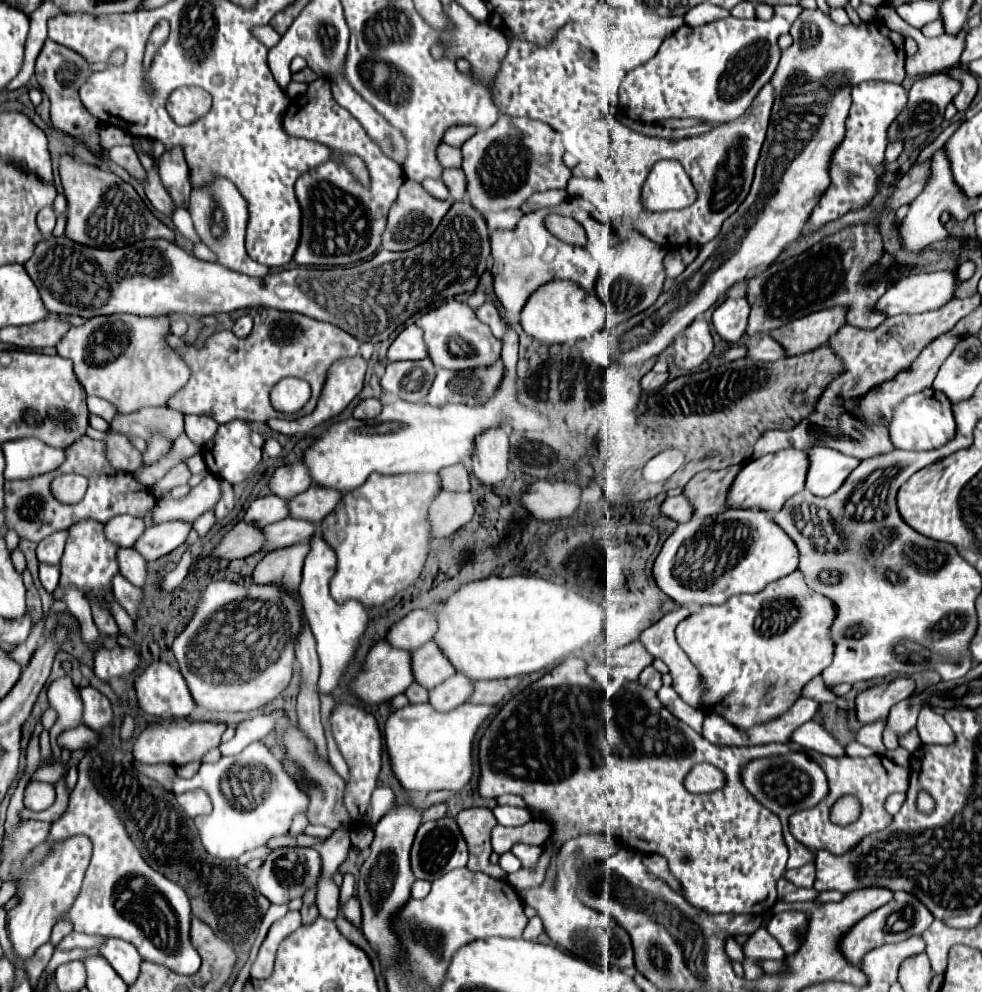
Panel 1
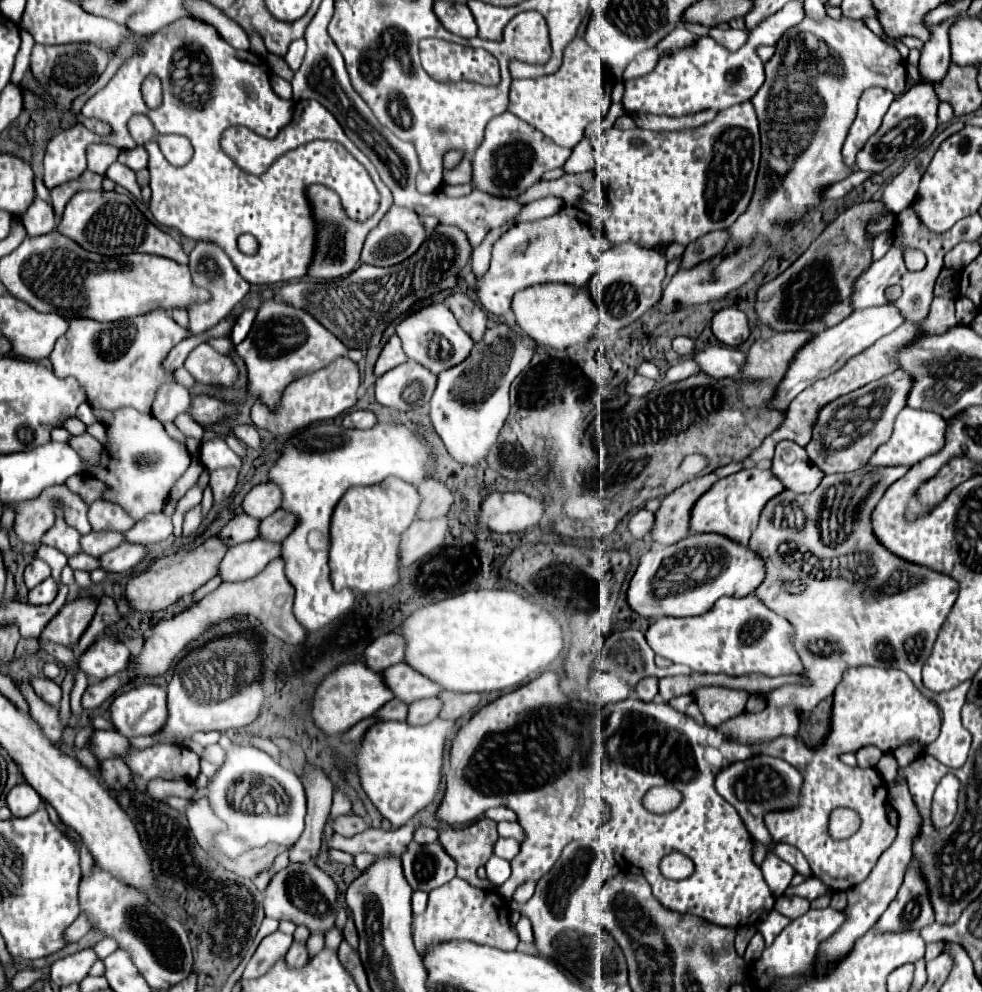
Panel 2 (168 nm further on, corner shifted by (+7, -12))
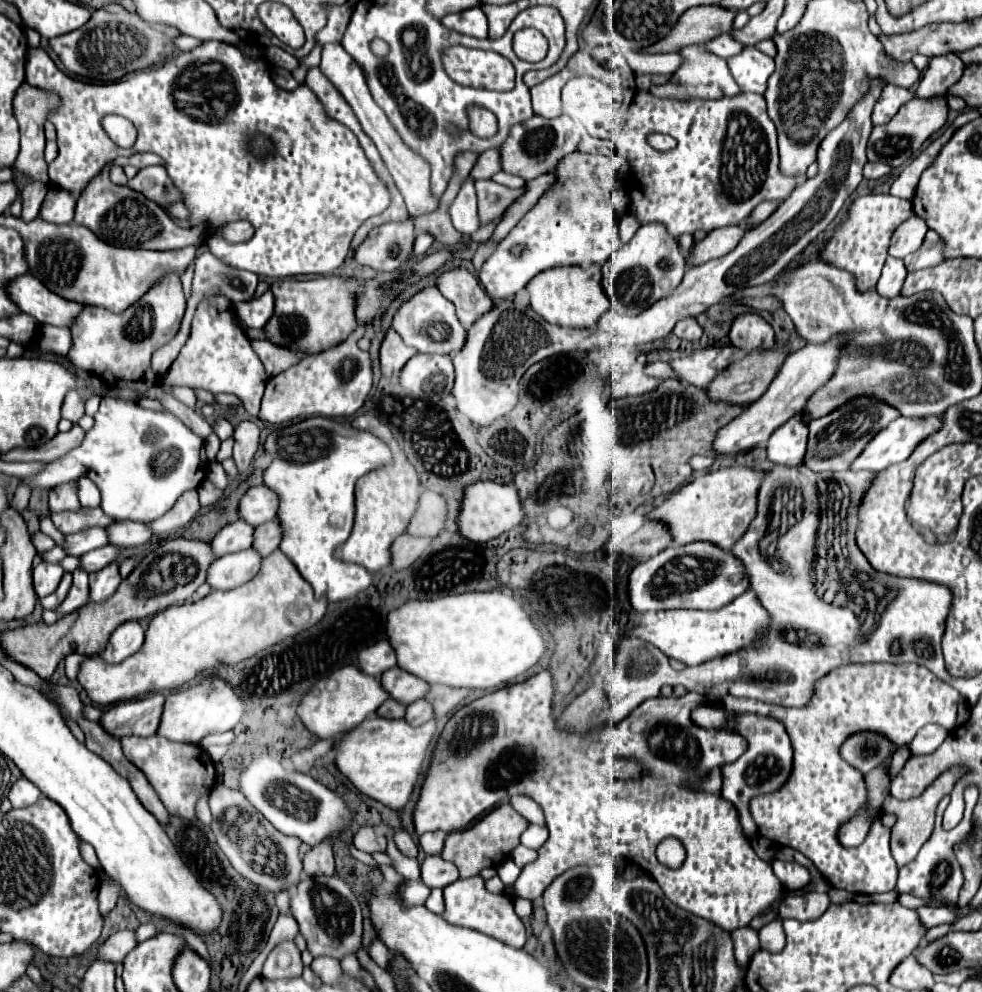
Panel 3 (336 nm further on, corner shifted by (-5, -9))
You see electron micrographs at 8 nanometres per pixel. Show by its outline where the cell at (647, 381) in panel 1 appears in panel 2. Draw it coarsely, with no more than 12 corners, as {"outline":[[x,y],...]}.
{"outline":[[636,374],[626,384],[630,396],[646,396],[656,384]]}

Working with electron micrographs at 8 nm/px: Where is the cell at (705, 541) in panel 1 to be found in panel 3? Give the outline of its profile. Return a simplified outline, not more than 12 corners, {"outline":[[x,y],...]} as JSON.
{"outline":[[706,543],[638,563],[640,613],[712,611],[746,589],[734,555]]}

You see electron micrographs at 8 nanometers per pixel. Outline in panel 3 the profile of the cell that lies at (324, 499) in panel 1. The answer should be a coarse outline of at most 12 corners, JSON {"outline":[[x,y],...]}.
{"outline":[[276,519],[254,529],[252,547],[262,557],[278,549],[282,531]]}

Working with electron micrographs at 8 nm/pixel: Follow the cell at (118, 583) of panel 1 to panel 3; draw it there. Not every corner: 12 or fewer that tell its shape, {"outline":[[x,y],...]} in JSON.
{"outline":[[76,569],[66,601],[56,609],[66,615],[88,603],[88,573]]}

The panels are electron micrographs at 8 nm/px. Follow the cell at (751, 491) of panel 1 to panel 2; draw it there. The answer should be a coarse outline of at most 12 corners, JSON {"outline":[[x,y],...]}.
{"outline":[[747,464],[694,506],[692,532],[746,544],[786,490],[771,465]]}

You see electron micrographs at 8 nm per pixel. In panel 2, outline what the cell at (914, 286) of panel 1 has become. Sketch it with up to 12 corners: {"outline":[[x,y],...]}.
{"outline":[[894,304],[856,310],[798,350],[772,408],[788,404],[906,322]]}

